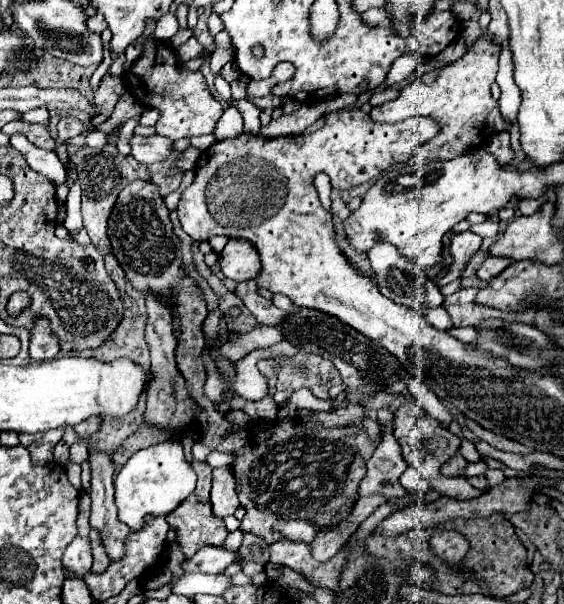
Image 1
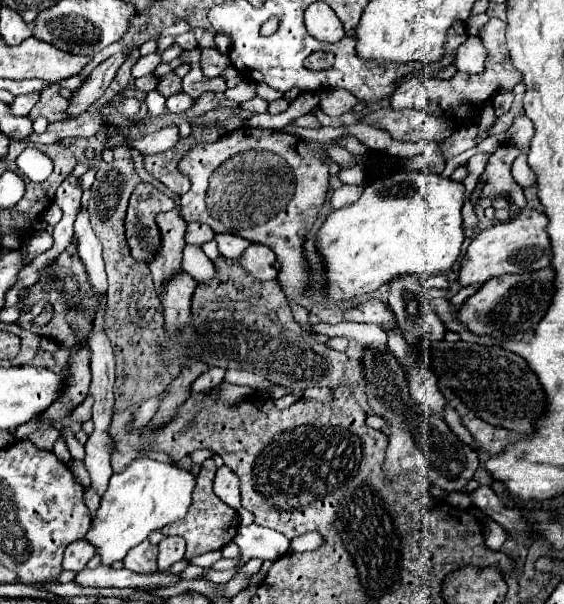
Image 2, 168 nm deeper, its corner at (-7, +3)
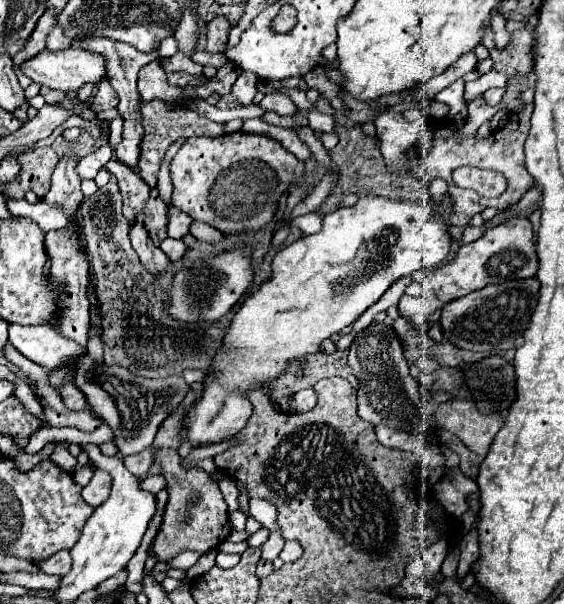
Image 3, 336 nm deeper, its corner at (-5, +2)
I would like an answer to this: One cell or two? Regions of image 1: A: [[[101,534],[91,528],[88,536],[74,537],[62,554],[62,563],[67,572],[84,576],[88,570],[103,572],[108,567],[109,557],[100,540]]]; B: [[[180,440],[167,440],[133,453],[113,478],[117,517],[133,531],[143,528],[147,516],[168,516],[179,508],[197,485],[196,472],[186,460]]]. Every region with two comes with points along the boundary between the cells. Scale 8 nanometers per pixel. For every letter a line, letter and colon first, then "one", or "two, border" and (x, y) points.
A: two, border (88, 536), (92, 555), (91, 569)
B: one

